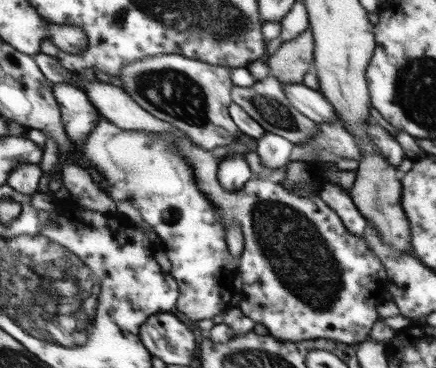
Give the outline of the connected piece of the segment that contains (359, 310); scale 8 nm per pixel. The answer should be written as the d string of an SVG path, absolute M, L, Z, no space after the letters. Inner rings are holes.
M40 53L34 55L42 72L53 83L70 83L77 80L89 100L96 107L100 115L108 116L116 126L124 130L144 130L152 132L157 138L174 134L178 138L176 146L182 146L182 154L186 154L187 161L193 168L197 186L215 206L219 219L226 229L232 222L240 226L242 231L243 249L239 255L238 275L243 280L242 298L236 303L246 317L255 324L266 328L267 335L274 337L278 342L302 342L306 340L330 340L336 344L356 345L365 341L377 319L375 306L385 299L386 273L385 267L377 259L377 255L369 249L369 243L363 236L350 234L340 222L338 215L326 206L326 203L311 192L307 196L295 195L280 186L273 178L270 180L248 179L237 191L226 191L217 181L217 161L208 151L198 145L194 146L190 139L174 126L160 122L146 114L140 104L136 104L130 94L122 92L122 88L110 83L102 83L94 79L92 82L80 80L80 72L68 70L57 57Z

